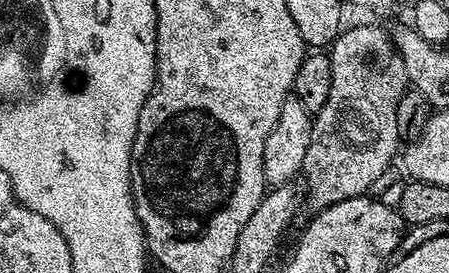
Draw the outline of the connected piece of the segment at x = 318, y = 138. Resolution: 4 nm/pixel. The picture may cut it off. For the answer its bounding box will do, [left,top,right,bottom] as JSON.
[302,24,410,212]

